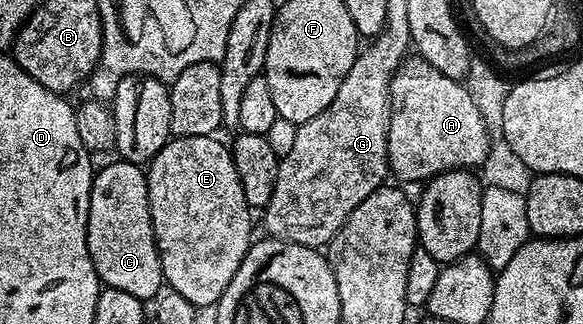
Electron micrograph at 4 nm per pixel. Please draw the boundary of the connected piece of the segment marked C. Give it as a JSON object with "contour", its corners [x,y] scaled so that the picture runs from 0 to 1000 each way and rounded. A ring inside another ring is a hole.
{"contour":[[[199,494],[189,512],[165,528],[156,568],[156,642],[149,679],[149,765],[163,815],[163,840],[185,889],[204,889],[204,901],[225,901],[225,914],[259,926],[278,883],[276,806],[256,639],[256,552],[237,503]]]}

